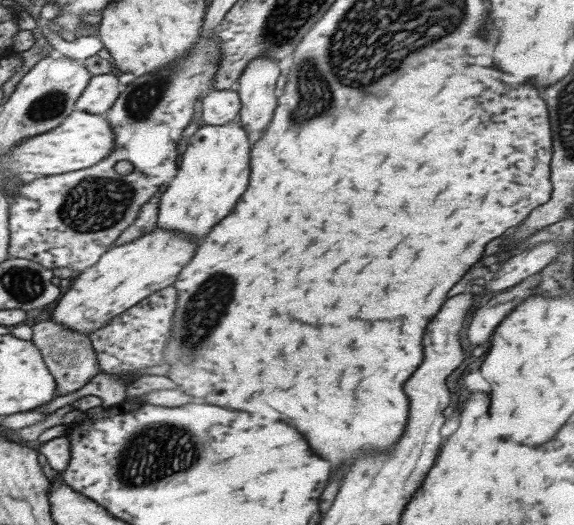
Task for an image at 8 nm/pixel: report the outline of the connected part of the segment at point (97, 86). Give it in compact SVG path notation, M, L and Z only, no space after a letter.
M116 72L92 76L88 86L80 94L80 98L76 100L74 110L104 116L112 108L112 104L118 100L120 92L122 92L122 88L120 88Z

